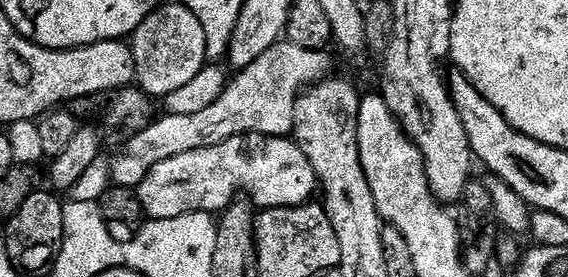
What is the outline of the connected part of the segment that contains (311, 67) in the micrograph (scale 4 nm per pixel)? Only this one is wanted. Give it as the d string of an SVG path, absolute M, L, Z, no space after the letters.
M279 40L272 48L268 48L268 52L264 52L264 56L260 56L260 60L252 60L252 64L237 71L232 80L227 81L226 91L208 108L195 112L192 116L172 116L163 113L150 121L142 130L131 133L126 138L128 139L126 147L118 155L113 155L110 167L113 185L136 188L144 180L144 176L148 176L148 172L152 172L152 168L156 168L156 164L161 164L163 160L172 160L172 156L180 156L180 152L192 152L196 148L220 144L233 134L289 135L294 129L296 100L302 91L322 81L331 73L328 55L329 53L320 50L300 48L289 40Z

